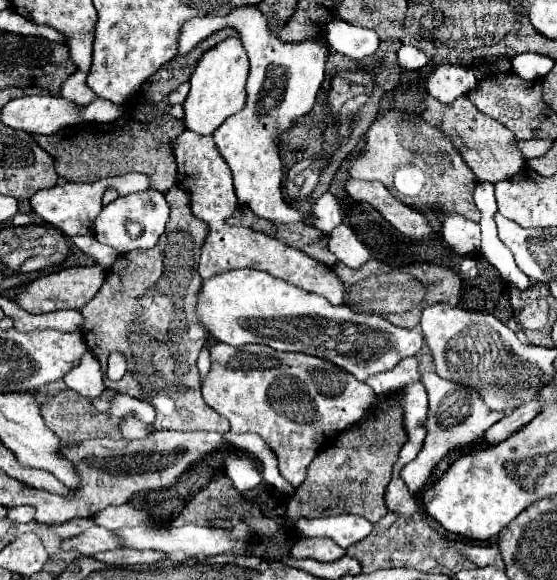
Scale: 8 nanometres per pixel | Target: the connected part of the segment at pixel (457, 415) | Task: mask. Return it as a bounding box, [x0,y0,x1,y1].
[400,372,504,494]

